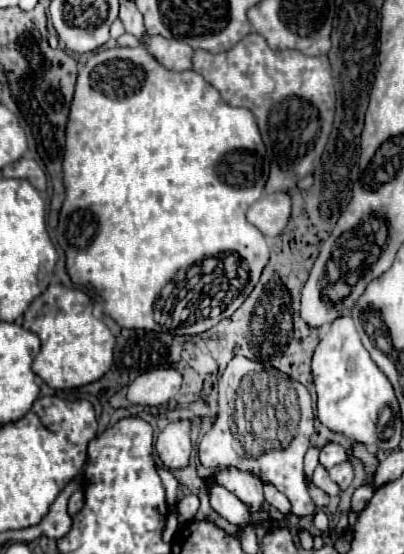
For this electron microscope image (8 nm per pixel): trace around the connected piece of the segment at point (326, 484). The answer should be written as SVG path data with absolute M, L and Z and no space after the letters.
M321 464L315 468L315 472L313 472L313 478L311 478L311 480L313 480L313 484L315 484L317 488L325 490L325 492L327 492L327 494L331 494L331 496L333 496L333 494L337 494L337 496L341 494L341 488L339 488L331 478L329 478L327 470L325 470Z

